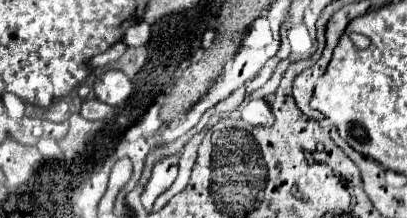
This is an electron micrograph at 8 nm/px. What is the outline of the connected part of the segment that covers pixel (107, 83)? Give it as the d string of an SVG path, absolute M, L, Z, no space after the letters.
M108 70L94 82L96 98L110 106L126 104L132 94L132 82L130 78L120 70Z

